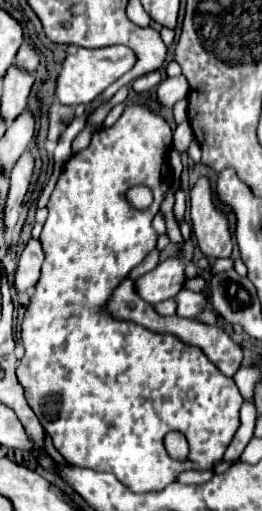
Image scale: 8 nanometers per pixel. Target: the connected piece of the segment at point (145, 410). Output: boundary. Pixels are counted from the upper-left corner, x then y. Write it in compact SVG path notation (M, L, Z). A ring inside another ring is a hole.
M132 105L132 107L126 107L126 113L116 121L116 125L104 129L104 131L98 131L94 133L92 137L92 143L76 153L68 163L66 163L66 169L62 173L62 177L58 179L56 183L56 189L50 197L50 203L48 203L48 219L44 223L44 231L42 231L42 247L46 249L46 261L42 265L42 277L36 285L36 293L34 297L30 299L28 307L26 307L26 315L24 315L24 321L22 321L22 341L24 341L24 347L26 347L26 353L16 369L16 375L18 375L18 381L22 383L24 387L24 393L26 393L26 399L28 399L28 405L32 407L32 411L36 413L36 417L40 419L44 431L52 437L54 441L54 447L56 451L70 463L70 465L76 465L76 467L90 467L94 471L106 471L106 473L112 473L120 483L124 483L128 489L132 489L134 493L148 493L148 491L162 491L166 485L174 483L176 477L182 473L182 471L188 471L188 469L212 469L224 455L226 447L230 445L236 429L240 427L240 419L238 419L238 413L240 413L240 407L244 403L244 399L236 387L236 383L230 379L230 377L222 377L222 373L218 373L218 367L212 365L212 361L202 353L200 347L194 347L194 345L186 345L182 343L176 335L172 333L152 333L148 331L146 327L142 325L136 325L132 321L120 321L120 319L114 319L104 307L106 303L110 301L114 289L120 285L120 281L124 281L128 277L128 273L140 265L144 261L144 257L156 247L156 241L158 241L158 233L154 231L152 227L152 219L154 215L160 211L160 205L164 201L164 195L166 191L170 189L170 181L172 181L172 175L170 175L170 169L168 169L168 149L172 147L172 129L170 125L156 113L148 111L146 107L142 105ZM138 183L152 183L152 193L154 193L154 203L152 207L148 207L146 211L138 211L134 209L128 201L126 201L126 191L132 187L132 185L138 185ZM168 431L180 431L186 439L188 439L188 447L190 447L190 453L186 457L186 461L178 461L178 459L172 459L166 449L164 449L164 435Z

